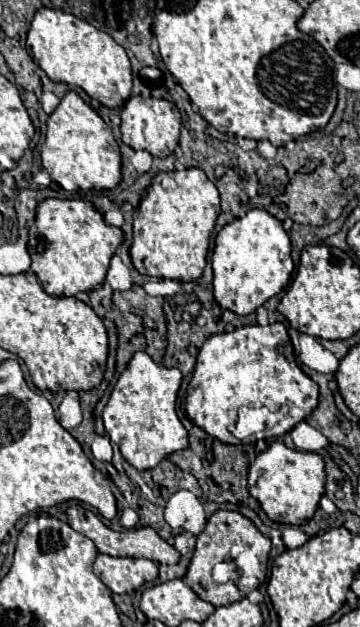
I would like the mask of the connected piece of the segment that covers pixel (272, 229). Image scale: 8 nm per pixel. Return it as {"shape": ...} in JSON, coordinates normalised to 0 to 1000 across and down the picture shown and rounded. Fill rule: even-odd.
{"shape":[[[697,333],[675,349],[647,352],[608,368],[586,423],[603,483],[658,502],[692,502],[803,455],[819,429],[808,413],[808,378],[769,346],[736,333]]]}

